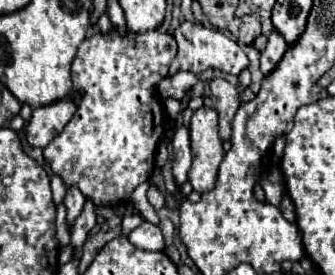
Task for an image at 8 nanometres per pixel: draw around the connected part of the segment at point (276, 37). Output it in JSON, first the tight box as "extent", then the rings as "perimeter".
{"extent":[261,29,287,75],"perimeter":[[[273,29],[269,35],[269,43],[267,43],[265,51],[261,53],[261,71],[265,75],[269,71],[273,71],[273,67],[277,67],[277,63],[281,61],[281,55],[285,53],[285,47],[287,47],[287,43],[285,43],[283,35],[277,29]]]}

